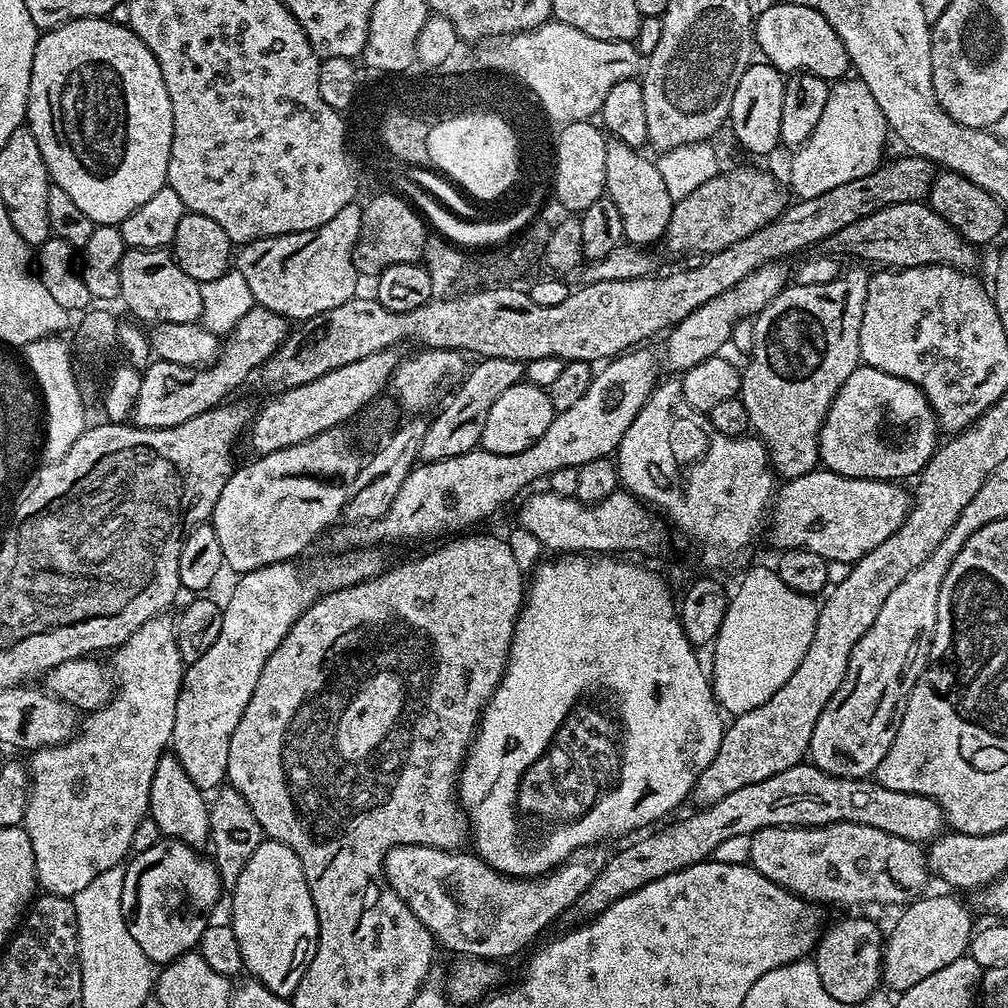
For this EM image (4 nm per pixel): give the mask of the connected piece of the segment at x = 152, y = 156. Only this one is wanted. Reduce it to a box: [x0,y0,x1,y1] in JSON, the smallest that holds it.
[26,16,174,224]

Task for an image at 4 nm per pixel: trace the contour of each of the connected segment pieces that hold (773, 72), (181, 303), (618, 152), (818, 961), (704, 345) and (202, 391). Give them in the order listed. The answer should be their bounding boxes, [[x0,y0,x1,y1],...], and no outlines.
[[730,62,785,156],[119,248,202,326],[604,139,674,246],[814,916,885,1006],[366,262,789,540],[130,306,290,428]]

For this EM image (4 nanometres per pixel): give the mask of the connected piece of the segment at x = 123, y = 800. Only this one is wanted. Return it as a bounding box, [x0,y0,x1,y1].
[23,614,185,897]

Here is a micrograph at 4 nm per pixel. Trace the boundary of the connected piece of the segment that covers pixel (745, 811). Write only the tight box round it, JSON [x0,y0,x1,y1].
[570,762,946,918]

